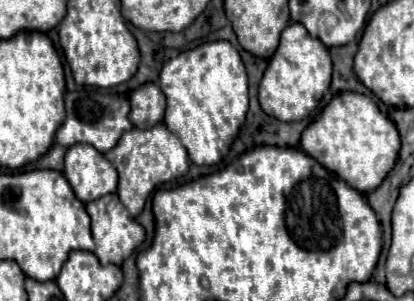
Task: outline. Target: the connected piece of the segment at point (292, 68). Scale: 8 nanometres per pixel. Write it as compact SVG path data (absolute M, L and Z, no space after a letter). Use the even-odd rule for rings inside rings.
M290 23L282 31L280 45L276 53L270 57L264 77L260 81L258 91L260 107L264 113L280 121L300 121L318 107L318 101L330 87L330 77L332 77L332 59L324 43L308 35L302 23ZM324 51L326 51L326 65L324 65Z

